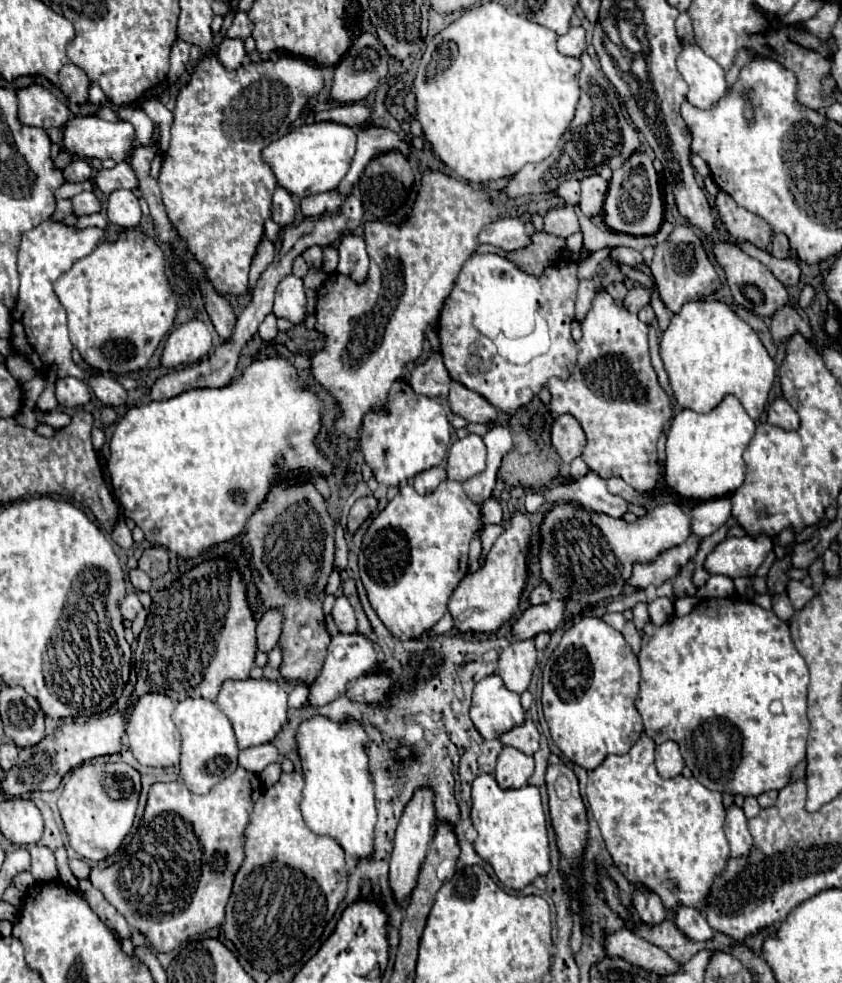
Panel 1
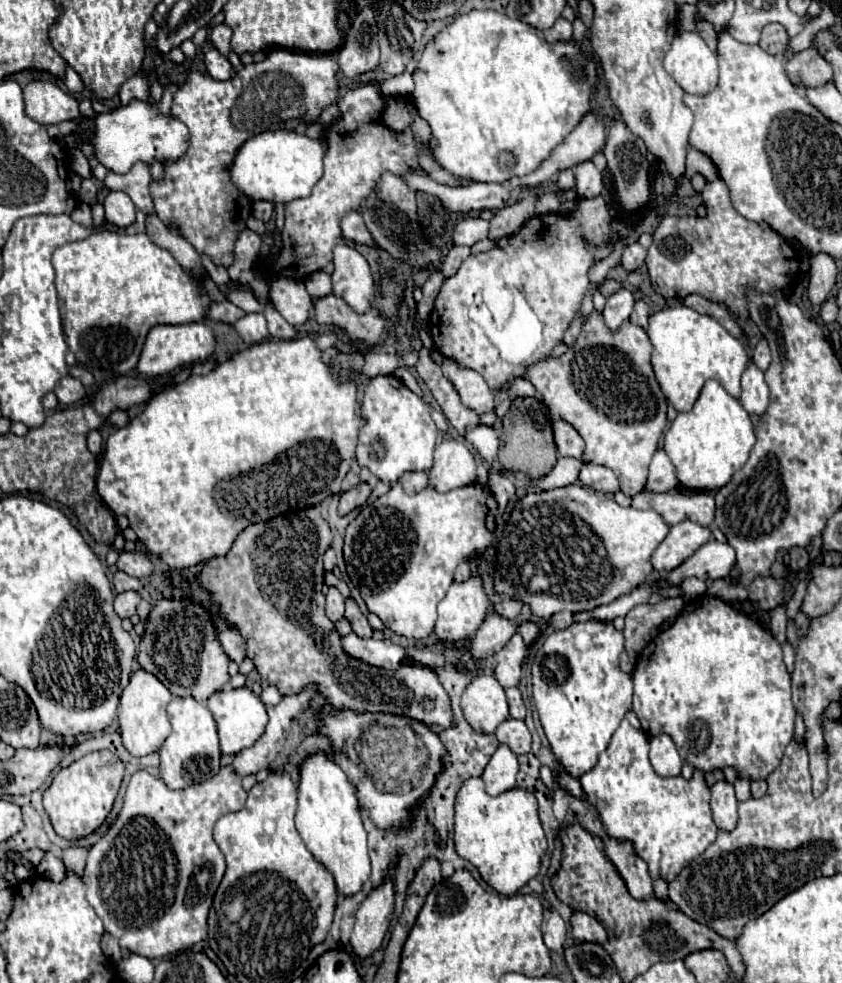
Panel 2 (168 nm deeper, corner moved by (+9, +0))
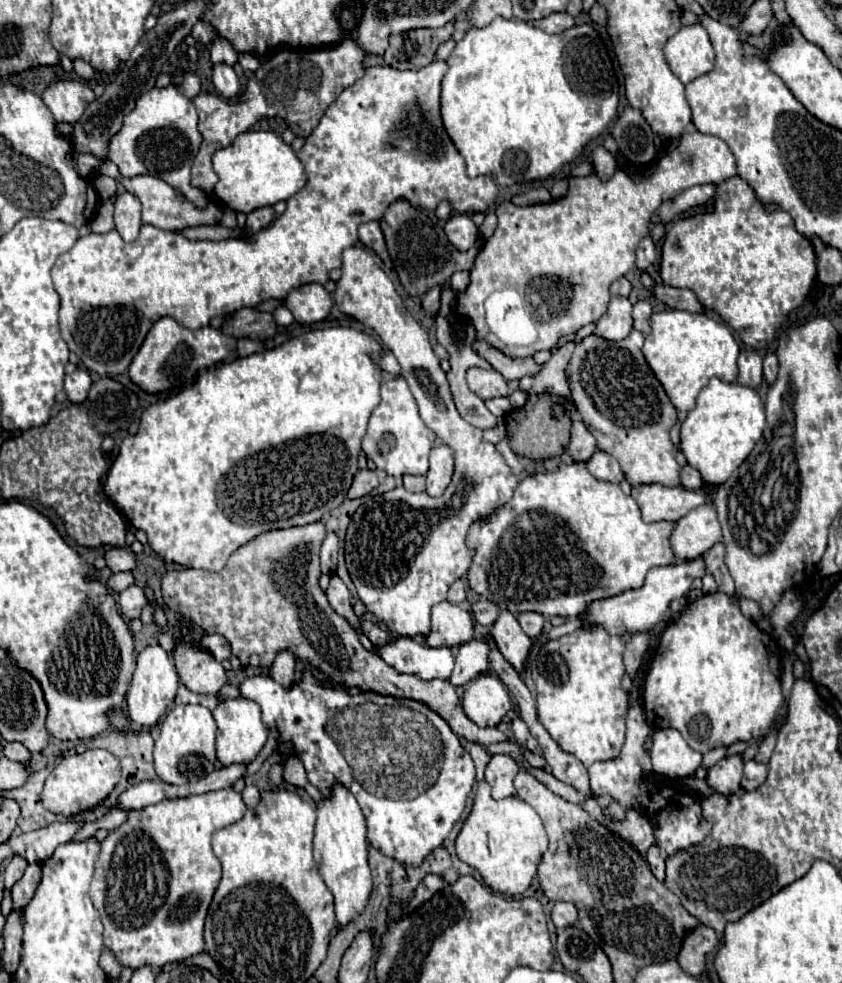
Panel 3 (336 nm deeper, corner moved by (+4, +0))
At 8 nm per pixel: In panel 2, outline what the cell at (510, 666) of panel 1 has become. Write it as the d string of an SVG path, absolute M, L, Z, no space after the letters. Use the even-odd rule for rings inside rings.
M514 633L510 641L494 655L494 661L496 661L494 675L504 689L518 685L524 657L526 657L526 643L518 633Z

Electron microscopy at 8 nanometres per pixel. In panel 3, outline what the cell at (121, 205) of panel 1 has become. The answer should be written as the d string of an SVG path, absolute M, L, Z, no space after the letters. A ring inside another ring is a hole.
M131 193L117 195L115 201L115 227L125 241L135 241L141 229L141 203Z

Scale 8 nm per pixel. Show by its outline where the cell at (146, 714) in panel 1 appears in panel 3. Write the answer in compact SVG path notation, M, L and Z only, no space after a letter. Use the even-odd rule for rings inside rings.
M151 645L143 649L137 657L137 669L131 679L131 687L127 693L127 713L133 723L137 725L157 725L165 713L173 707L173 699L179 689L179 675L171 663L167 651L159 645Z

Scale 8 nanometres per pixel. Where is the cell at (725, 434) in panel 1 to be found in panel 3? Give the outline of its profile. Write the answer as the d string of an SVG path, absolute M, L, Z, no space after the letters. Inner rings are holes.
M717 377L701 389L697 407L687 413L681 425L681 451L687 463L701 473L709 485L725 483L731 473L747 459L765 429L763 403L755 389L737 383L723 383Z

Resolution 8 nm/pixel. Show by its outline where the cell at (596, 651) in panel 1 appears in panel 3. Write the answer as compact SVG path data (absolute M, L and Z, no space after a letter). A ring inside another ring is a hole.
M601 625L577 629L557 641L547 641L533 669L537 685L539 721L565 753L575 755L585 767L595 761L613 759L625 739L625 715L629 693L621 687L625 643L619 635L609 635Z

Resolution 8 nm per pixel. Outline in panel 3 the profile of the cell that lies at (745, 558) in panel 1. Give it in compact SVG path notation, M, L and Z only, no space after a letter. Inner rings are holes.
M697 557L693 561L685 561L685 563L673 563L667 567L653 567L647 573L645 585L639 587L639 591L625 591L623 595L617 595L615 599L603 599L603 603L593 603L587 609L587 625L599 623L603 627L607 627L607 631L611 631L611 635L623 635L625 629L629 633L639 633L639 631L649 631L655 629L665 613L667 613L667 605L677 599L683 597L689 589L695 577L703 577L705 575L705 559Z

